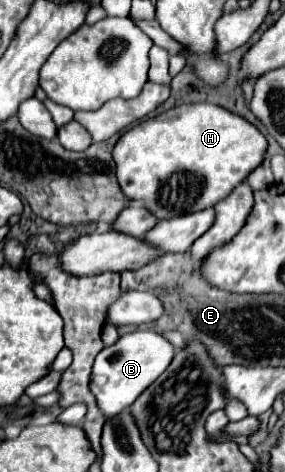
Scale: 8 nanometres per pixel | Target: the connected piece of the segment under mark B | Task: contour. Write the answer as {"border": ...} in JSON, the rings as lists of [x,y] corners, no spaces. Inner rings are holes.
{"border":[[[136,330],[120,336],[112,346],[106,346],[96,356],[90,382],[90,390],[98,400],[100,412],[106,418],[114,418],[128,408],[130,402],[134,402],[134,398],[138,398],[138,394],[142,394],[142,390],[146,390],[146,386],[150,386],[168,368],[174,352],[174,346],[154,330]]]}

